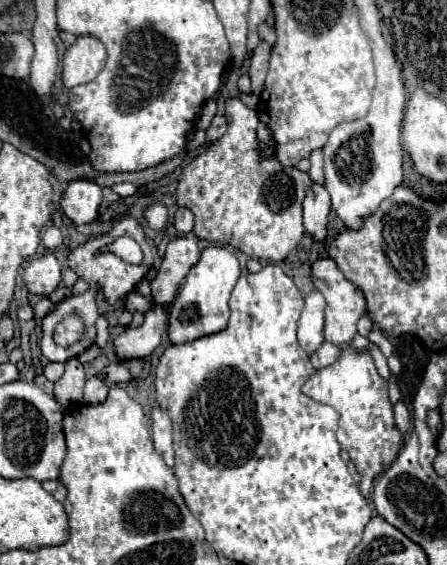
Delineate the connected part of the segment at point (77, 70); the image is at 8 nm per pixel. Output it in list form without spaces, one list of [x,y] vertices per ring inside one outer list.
[[[78,36],[62,58],[62,82],[66,88],[94,80],[106,64],[106,50],[98,38]]]

